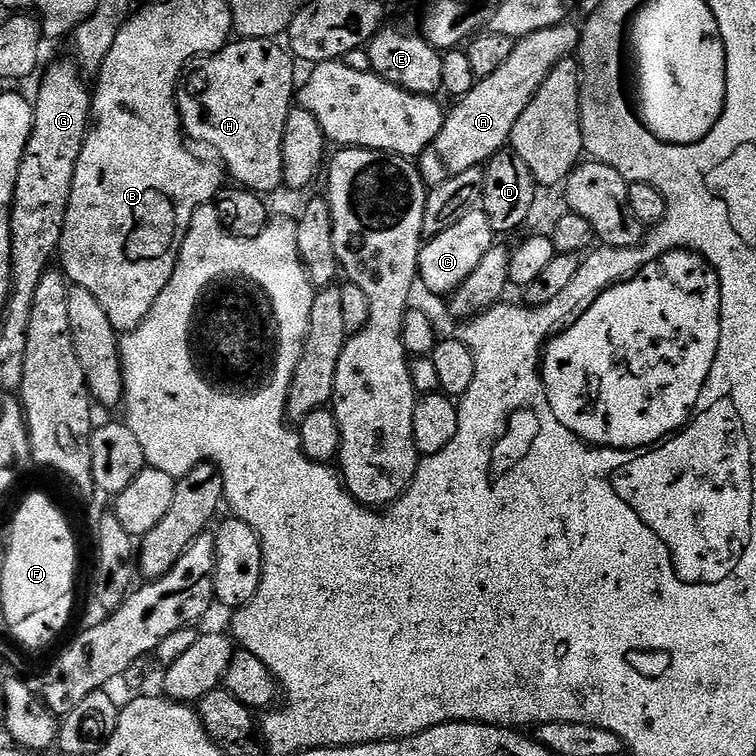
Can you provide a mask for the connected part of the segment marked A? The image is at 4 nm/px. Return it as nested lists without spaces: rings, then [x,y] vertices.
[[[565,22],[550,30],[538,30],[538,34],[530,34],[526,38],[516,41],[514,54],[510,54],[510,58],[496,73],[477,79],[474,90],[470,90],[470,94],[459,97],[453,103],[456,105],[450,108],[445,115],[444,125],[438,138],[434,138],[434,142],[429,148],[418,157],[420,177],[424,179],[429,189],[438,187],[442,182],[446,182],[466,170],[487,165],[494,153],[501,151],[511,141],[514,122],[518,122],[518,118],[522,118],[522,110],[526,110],[526,106],[530,106],[534,94],[538,94],[542,82],[546,82],[550,70],[554,70],[556,63],[569,59],[579,49],[581,35],[579,27],[576,29],[572,22]]]

